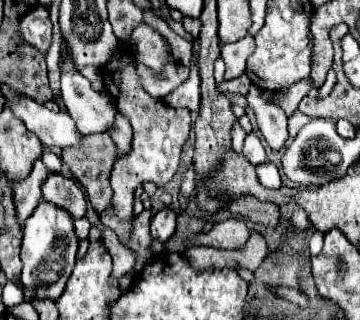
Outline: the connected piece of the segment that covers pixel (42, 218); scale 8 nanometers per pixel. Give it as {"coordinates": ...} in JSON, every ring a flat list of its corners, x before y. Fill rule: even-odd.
{"coordinates":[[40,202,32,216,26,220,24,228,24,240,22,240,22,284,36,290,36,298,50,298,56,300,72,274,74,262,76,262,76,250,78,250,78,238,74,232,74,220,72,216,50,202]]}

